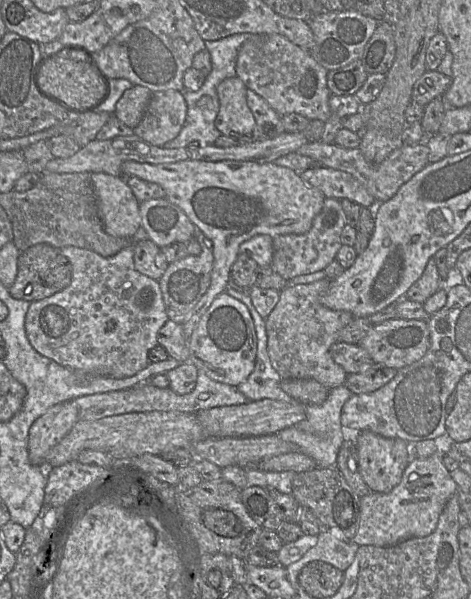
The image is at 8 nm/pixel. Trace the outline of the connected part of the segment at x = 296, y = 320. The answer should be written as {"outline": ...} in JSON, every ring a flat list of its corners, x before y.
{"outline":[[325,278,310,284,288,284,280,291,278,303,265,320,268,355,282,379,314,379,328,389,345,384,348,374,335,363,330,348,339,341,341,330,354,316,347,311,331,310,321,303,330,282]]}

